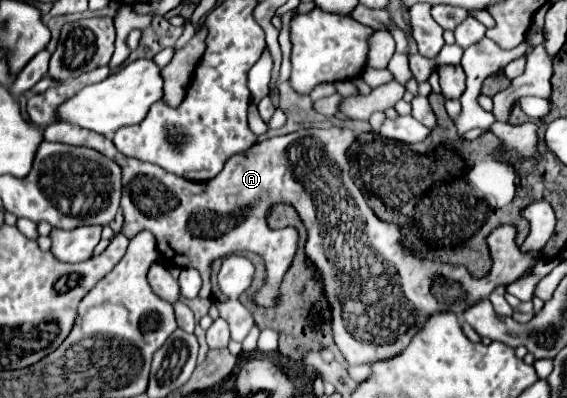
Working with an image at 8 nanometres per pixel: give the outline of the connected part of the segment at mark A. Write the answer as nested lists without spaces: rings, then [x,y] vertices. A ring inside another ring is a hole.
[[[52,123],[42,131],[44,141],[58,141],[66,145],[76,147],[90,147],[100,153],[104,153],[108,159],[116,161],[122,169],[122,213],[124,213],[124,225],[122,235],[132,239],[140,231],[150,231],[156,239],[156,249],[170,261],[174,261],[178,267],[194,267],[202,275],[202,288],[199,297],[210,297],[210,263],[226,257],[230,253],[240,251],[252,251],[264,257],[266,263],[266,281],[254,293],[254,303],[260,307],[274,307],[280,297],[280,281],[284,273],[288,271],[294,253],[296,253],[296,229],[280,229],[272,231],[266,223],[268,211],[272,205],[284,203],[292,205],[302,223],[308,231],[306,241],[306,261],[318,269],[322,275],[322,291],[330,305],[330,323],[332,323],[332,337],[340,353],[350,365],[360,363],[372,363],[378,359],[388,359],[404,349],[404,345],[410,343],[414,333],[422,327],[426,317],[436,309],[452,309],[454,313],[462,313],[470,305],[474,305],[480,299],[486,299],[494,287],[500,283],[508,285],[520,277],[524,269],[528,269],[532,263],[536,263],[536,253],[522,253],[516,245],[516,227],[514,225],[500,225],[488,235],[488,247],[494,259],[494,265],[490,273],[482,279],[476,279],[470,275],[470,271],[464,265],[446,265],[438,261],[418,259],[406,245],[402,237],[402,229],[396,223],[384,223],[380,221],[374,211],[368,207],[364,193],[354,185],[350,177],[350,161],[348,161],[348,149],[356,141],[356,133],[350,129],[330,127],[330,129],[298,129],[294,133],[272,137],[266,141],[260,141],[254,149],[250,149],[244,155],[234,155],[222,169],[218,177],[204,183],[194,183],[182,177],[176,177],[168,171],[164,171],[158,165],[144,163],[140,159],[130,159],[122,155],[114,143],[94,131],[68,125],[68,123]]]

